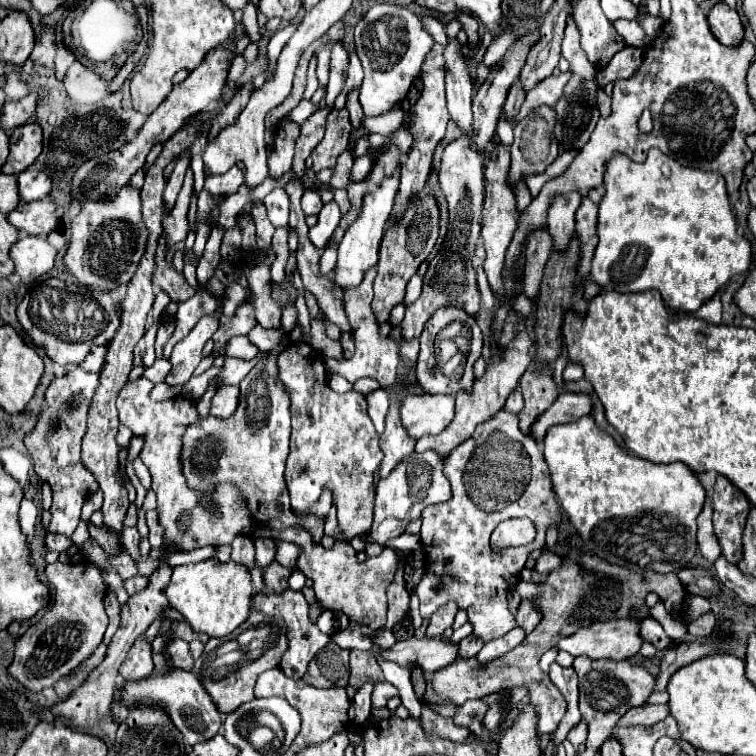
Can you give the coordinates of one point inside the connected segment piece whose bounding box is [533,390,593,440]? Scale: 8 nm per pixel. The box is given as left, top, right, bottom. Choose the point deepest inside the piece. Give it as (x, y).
(569, 406)

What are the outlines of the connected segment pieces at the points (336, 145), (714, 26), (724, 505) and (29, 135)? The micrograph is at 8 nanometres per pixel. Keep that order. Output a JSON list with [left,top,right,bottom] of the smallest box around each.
[[313,108,351,168],[709,2,743,46],[713,476,751,564],[1,124,43,176]]

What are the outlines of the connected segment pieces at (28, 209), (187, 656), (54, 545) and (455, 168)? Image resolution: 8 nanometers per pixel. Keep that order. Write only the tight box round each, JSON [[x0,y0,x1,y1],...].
[[7,198,59,236],[169,638,193,670],[47,534,73,552],[403,136,483,340]]

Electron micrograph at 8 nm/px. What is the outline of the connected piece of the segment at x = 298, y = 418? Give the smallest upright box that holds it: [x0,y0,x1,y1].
[279,342,383,540]

